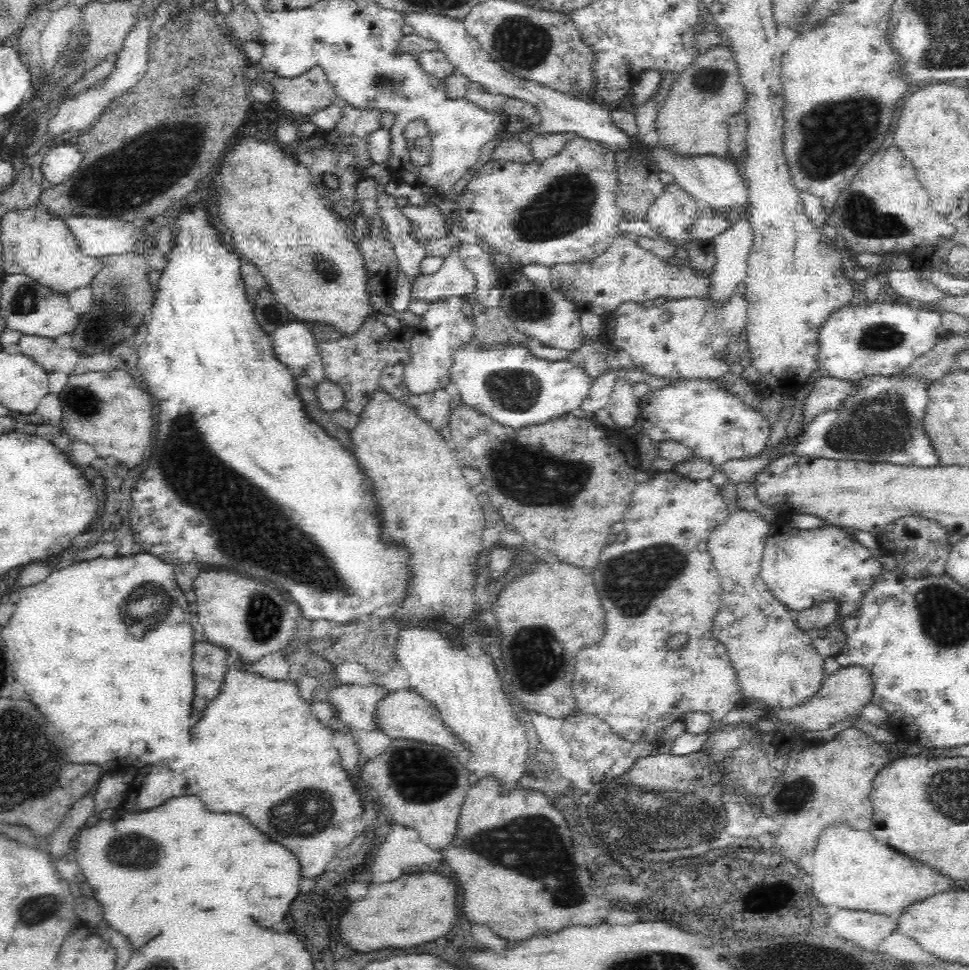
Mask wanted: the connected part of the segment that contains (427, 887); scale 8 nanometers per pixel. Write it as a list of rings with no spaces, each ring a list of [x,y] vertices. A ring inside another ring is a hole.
[[[438,874],[402,876],[388,884],[370,884],[362,900],[350,904],[338,918],[338,938],[344,946],[356,952],[372,952],[378,948],[406,948],[430,942],[450,930],[450,920],[456,916],[454,886]]]

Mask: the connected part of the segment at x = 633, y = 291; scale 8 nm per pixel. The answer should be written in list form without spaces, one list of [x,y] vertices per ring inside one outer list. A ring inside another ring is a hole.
[[[617,236],[604,254],[595,260],[573,264],[556,264],[550,267],[551,287],[578,304],[578,308],[607,318],[624,302],[654,302],[656,298],[666,298],[678,302],[682,299],[707,299],[710,278],[698,278],[685,266],[670,266],[644,249],[637,241]]]

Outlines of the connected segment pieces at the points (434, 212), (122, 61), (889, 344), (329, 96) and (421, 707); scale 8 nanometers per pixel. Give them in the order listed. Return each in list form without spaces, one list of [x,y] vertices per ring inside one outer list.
[[[407,204],[400,207],[400,212],[410,223],[409,233],[413,239],[428,238],[445,240],[449,234],[449,221],[434,205],[416,206]]]
[[[140,20],[140,22],[135,22],[132,30],[124,39],[122,48],[117,52],[118,56],[112,64],[112,72],[104,80],[100,80],[94,86],[88,86],[86,90],[74,94],[72,98],[68,98],[60,104],[56,116],[48,122],[48,136],[53,136],[58,141],[64,133],[85,131],[104,112],[104,109],[114,98],[120,98],[129,88],[134,87],[139,80],[142,80],[144,73],[148,70],[147,42],[151,38],[150,26],[152,21]]]
[[[859,297],[842,308],[832,309],[826,320],[820,324],[817,334],[816,362],[822,377],[834,377],[838,380],[860,381],[868,376],[899,375],[915,358],[926,354],[934,346],[948,337],[942,327],[941,315],[936,311],[913,302],[896,300],[892,303],[866,301]]]
[[[320,66],[294,78],[276,76],[269,86],[274,103],[293,114],[314,114],[340,102],[334,87]]]
[[[412,687],[388,691],[376,703],[373,720],[375,728],[388,738],[421,741],[450,749],[459,755],[462,753],[463,748],[457,744],[456,738],[443,727],[436,707]]]

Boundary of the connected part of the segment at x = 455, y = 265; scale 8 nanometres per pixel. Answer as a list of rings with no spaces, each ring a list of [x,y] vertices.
[[[460,242],[452,246],[450,254],[436,273],[420,276],[417,284],[412,287],[412,299],[430,304],[450,296],[464,298],[477,292],[477,278],[462,263],[459,245]]]

